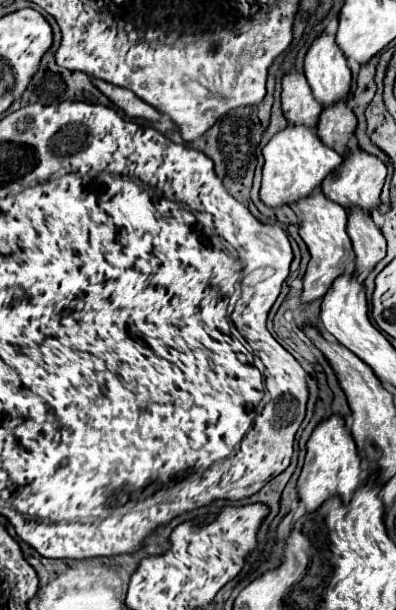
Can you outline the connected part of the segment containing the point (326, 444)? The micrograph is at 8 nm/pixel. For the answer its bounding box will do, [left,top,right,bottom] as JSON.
[297,415,361,513]

